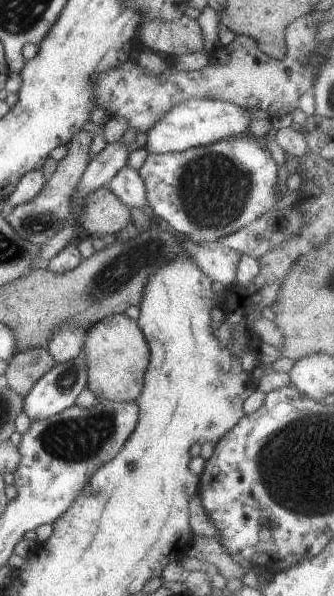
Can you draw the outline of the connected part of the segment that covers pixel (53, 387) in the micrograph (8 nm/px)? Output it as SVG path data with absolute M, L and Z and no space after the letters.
M79 354L74 360L57 363L31 388L27 397L24 398L22 412L30 420L43 420L43 418L50 418L55 414L60 414L63 410L76 405L76 399L85 388L87 380L87 362L85 362L83 354Z

